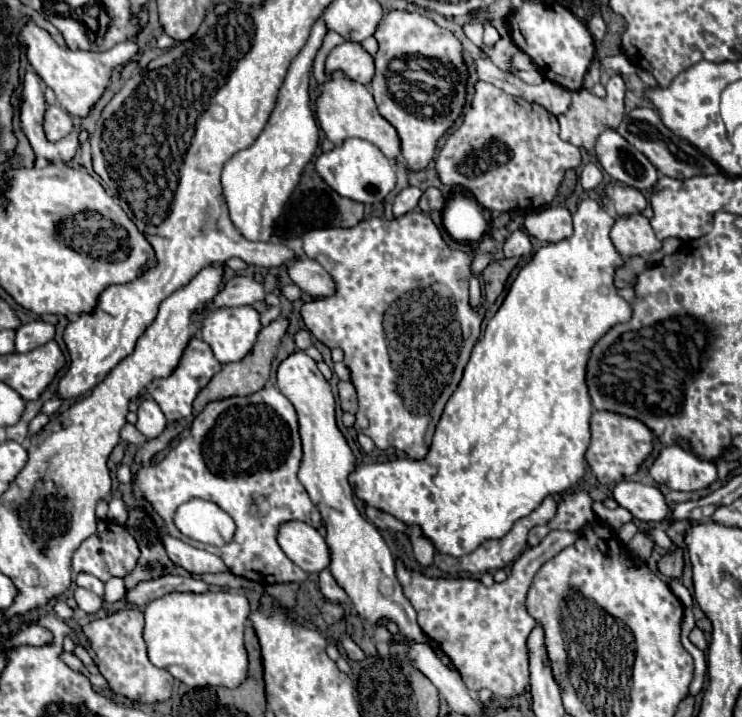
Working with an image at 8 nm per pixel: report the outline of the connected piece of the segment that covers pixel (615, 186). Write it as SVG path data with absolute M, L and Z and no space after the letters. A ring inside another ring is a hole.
M609 183L605 185L605 195L611 199L611 203L615 205L615 211L619 215L631 215L631 213L641 213L647 205L645 197L633 189L633 187L625 187L619 183Z

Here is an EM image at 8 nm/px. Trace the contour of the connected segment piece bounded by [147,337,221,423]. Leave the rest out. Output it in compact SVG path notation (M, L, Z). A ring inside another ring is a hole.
M193 337L187 343L187 347L183 351L183 357L181 357L179 365L175 367L175 371L169 377L153 379L147 387L147 393L159 403L159 407L165 413L167 421L173 423L173 421L189 417L193 399L213 379L213 375L217 375L217 371L221 371L221 363L217 363L217 359L213 359L213 351L209 351L209 345L203 343L199 337Z

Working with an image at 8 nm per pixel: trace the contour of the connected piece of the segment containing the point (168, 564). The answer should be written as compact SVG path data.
M131 507L125 529L137 539L137 545L141 549L137 567L125 577L127 589L133 589L137 583L147 579L183 573L183 569L169 559L161 541L161 527L155 523L151 511L147 511L145 507Z

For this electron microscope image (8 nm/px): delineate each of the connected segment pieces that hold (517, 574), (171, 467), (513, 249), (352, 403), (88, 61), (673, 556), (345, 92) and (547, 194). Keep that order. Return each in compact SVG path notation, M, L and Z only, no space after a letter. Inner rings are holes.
M549 531L539 545L525 549L517 557L511 575L503 583L495 583L491 573L481 575L483 583L479 579L467 577L415 577L421 573L413 573L397 563L397 579L403 587L405 597L417 611L419 627L427 637L439 643L441 651L453 661L469 689L479 691L487 687L495 697L515 697L525 691L525 685L529 683L525 639L537 623L525 607L527 591L543 563L553 559L561 549L573 545L577 541L577 535L581 535L581 531Z
M265 385L261 391L247 395L247 397L229 397L229 399L209 403L193 419L193 423L189 427L189 435L185 439L181 439L175 449L169 451L169 455L163 459L163 463L139 469L137 479L135 479L135 493L137 493L137 497L145 497L153 505L153 509L165 519L169 533L173 537L177 537L193 547L201 547L205 551L219 555L233 575L239 575L239 577L245 577L249 581L263 583L263 585L289 583L289 581L303 583L307 579L307 573L303 569L299 569L291 559L287 559L287 555L281 551L281 547L277 545L277 539L275 539L277 527L289 519L299 519L313 527L321 525L319 509L311 503L305 487L297 479L299 463L301 463L301 439L299 439L299 431L297 431L295 407L275 385ZM193 497L213 501L233 517L233 521L237 525L233 543L227 543L223 547L211 547L211 545L193 541L193 539L181 535L181 531L173 523L173 515L181 503L185 503Z
M513 231L513 235L503 245L505 257L523 257L531 253L531 241L525 231Z
M339 381L339 403L341 403L343 411L357 413L359 399L357 399L357 391L351 381Z
M31 19L21 29L21 39L23 39L25 47L27 47L27 59L29 59L31 67L55 91L57 101L61 103L61 107L65 111L69 111L71 115L75 115L75 117L85 117L89 113L89 109L99 101L99 97L103 95L103 91L109 85L113 67L119 65L119 63L131 61L139 53L137 41L119 43L119 45L115 45L113 49L109 49L105 53L61 49L51 39L51 35L45 29L41 29L37 23L33 23Z
M679 549L669 551L665 557L661 557L661 561L657 563L657 569L661 575L677 579L681 575L681 569L683 569L683 553Z
M333 71L331 75L325 77L325 83L317 85L315 113L317 113L323 133L327 135L327 139L333 145L341 145L341 141L349 139L349 137L359 137L359 139L365 139L365 141L373 143L375 147L379 147L387 159L395 159L401 151L399 149L399 135L379 115L377 103L373 99L371 91L361 83L353 83L353 79L349 79L343 71Z
M475 83L475 97L463 125L447 139L437 157L439 179L467 189L489 211L539 209L549 205L567 169L581 163L579 147L559 137L559 123L541 105L519 103L495 85Z

